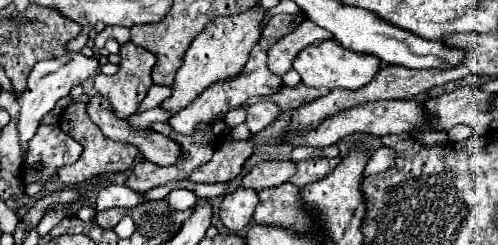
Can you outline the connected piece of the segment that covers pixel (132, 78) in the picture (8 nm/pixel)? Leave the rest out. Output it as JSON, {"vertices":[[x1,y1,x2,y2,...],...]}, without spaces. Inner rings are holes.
{"vertices":[[126,43,126,45,120,45,120,63,118,63,120,69,118,69,118,73,116,75,98,73,94,77,94,89,110,101,116,117,126,119,128,115,132,115,138,109,138,105,142,103,142,99,146,97,146,93,152,85,150,71,152,71,154,63,156,63,156,57,150,51,146,51,142,47,136,47,134,43]]}

